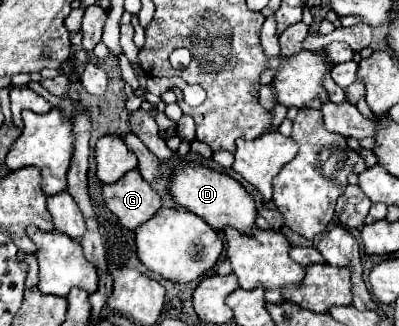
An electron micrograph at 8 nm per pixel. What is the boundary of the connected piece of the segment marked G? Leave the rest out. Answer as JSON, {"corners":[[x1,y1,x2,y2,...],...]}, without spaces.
{"corners":[[138,169,128,171,118,183,102,187,102,199,126,229,146,223,160,207,160,195,142,179]]}

